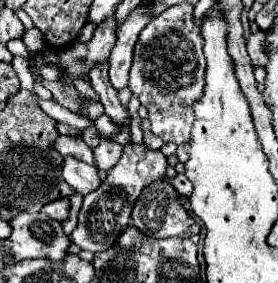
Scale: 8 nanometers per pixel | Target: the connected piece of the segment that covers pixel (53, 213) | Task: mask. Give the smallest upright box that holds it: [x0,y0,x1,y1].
[43,199,69,221]

